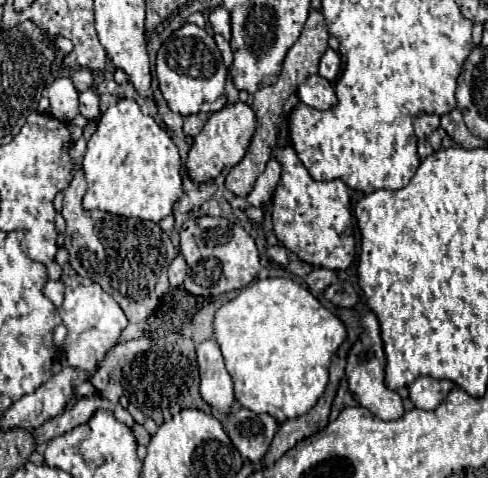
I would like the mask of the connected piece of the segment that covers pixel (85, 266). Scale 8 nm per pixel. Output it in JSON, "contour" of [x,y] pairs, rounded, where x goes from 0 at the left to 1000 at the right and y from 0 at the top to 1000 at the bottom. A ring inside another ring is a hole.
{"contour":[[[152,360],[152,372],[143,381],[143,389],[131,402],[131,435],[127,448],[135,456],[135,502],[131,502],[131,519],[143,531],[143,556],[172,582],[184,582],[193,590],[201,590],[225,619],[234,619],[234,628],[250,640],[254,657],[262,661],[262,682],[254,686],[246,715],[270,711],[270,707],[287,707],[307,690],[320,690],[328,682],[324,665],[320,665],[320,649],[336,623],[336,615],[348,607],[344,594],[344,577],[340,577],[340,561],[344,552],[361,540],[361,523],[352,515],[348,494],[316,464],[291,464],[291,460],[275,460],[275,456],[250,456],[250,452],[230,452],[217,444],[201,444],[201,439],[172,439],[168,416],[178,397],[176,372],[172,360]],[[189,527],[197,536],[197,561],[189,569]]]}

